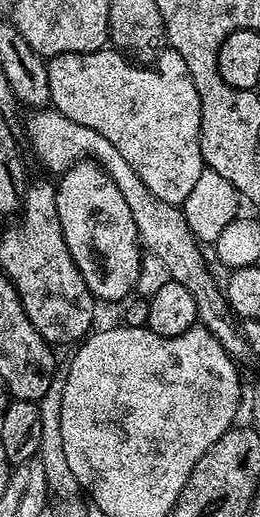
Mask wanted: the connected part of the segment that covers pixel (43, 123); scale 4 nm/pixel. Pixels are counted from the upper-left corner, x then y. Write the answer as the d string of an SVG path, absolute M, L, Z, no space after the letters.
M44 109L39 113L29 115L32 116L26 119L28 143L32 146L33 153L40 158L41 165L46 170L53 171L53 176L59 177L85 157L91 157L99 163L105 173L112 178L114 185L118 185L118 193L122 193L122 197L126 197L126 205L130 205L130 213L136 222L136 233L143 250L147 254L156 255L161 259L162 263L166 265L166 269L169 270L171 282L181 283L192 290L201 316L209 315L212 319L229 318L228 300L224 298L218 283L216 287L215 281L212 280L212 275L208 272L207 265L204 264L204 255L199 251L201 248L198 246L198 240L192 236L190 225L184 219L183 210L177 204L162 201L162 197L154 197L154 193L150 193L150 189L146 189L142 177L138 177L138 173L134 173L134 168L122 158L122 153L118 153L118 149L114 149L114 145L110 145L110 141L106 141L106 137L102 137L102 133L94 133L94 129L86 129L86 125L78 125L78 121L70 121L70 117L66 117L55 109Z

